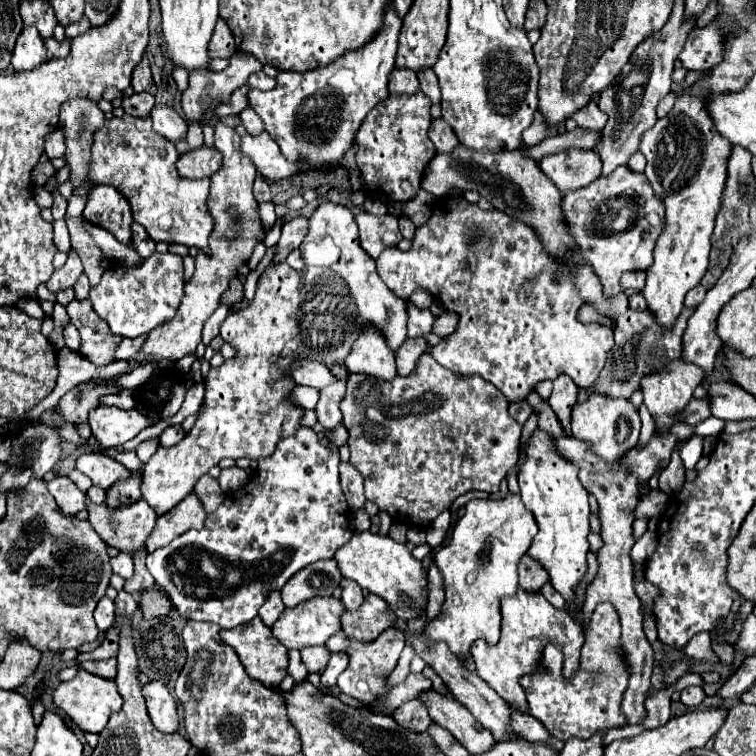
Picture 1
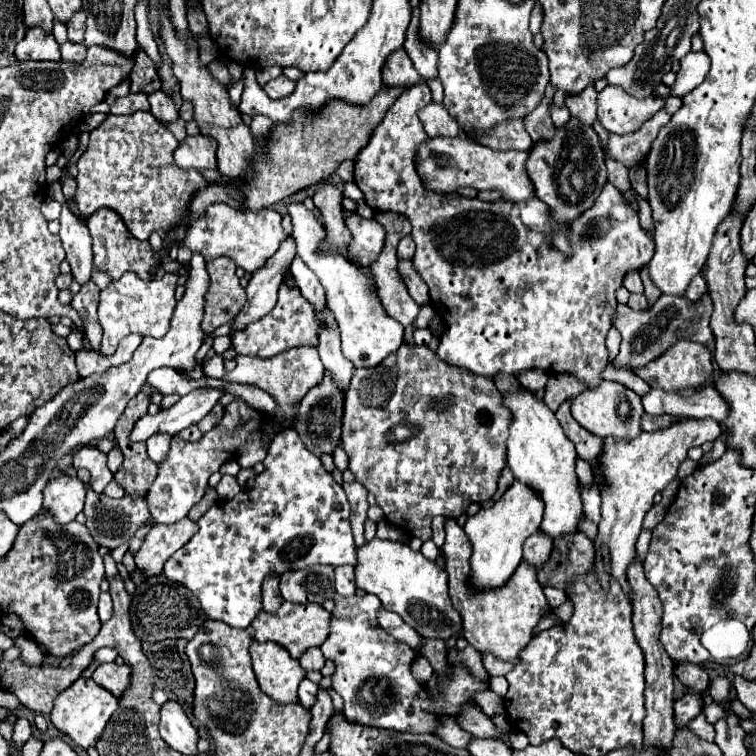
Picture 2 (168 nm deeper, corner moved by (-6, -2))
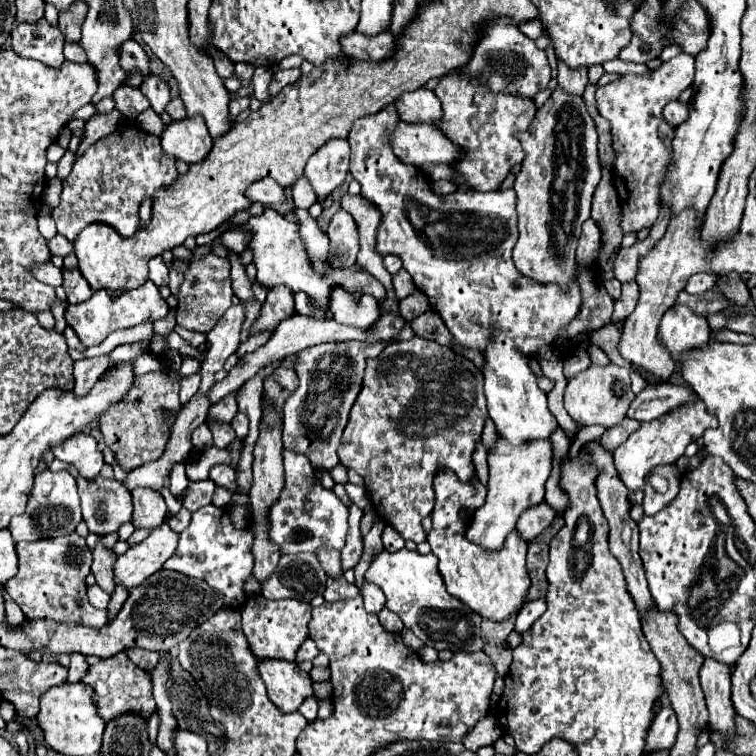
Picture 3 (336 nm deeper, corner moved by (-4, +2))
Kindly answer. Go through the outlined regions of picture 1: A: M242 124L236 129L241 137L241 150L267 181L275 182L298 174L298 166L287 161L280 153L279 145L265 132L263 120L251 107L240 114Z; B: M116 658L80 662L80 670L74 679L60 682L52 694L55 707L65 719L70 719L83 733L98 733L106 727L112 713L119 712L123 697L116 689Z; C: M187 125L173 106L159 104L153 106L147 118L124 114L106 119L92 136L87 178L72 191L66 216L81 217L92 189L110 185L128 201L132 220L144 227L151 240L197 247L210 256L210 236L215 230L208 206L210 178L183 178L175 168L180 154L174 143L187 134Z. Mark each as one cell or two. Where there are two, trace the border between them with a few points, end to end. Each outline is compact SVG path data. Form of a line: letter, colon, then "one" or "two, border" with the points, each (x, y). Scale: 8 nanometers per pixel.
A: two, border (242, 123), (242, 127), (252, 135), (264, 132)
B: two, border (80, 668), (82, 667), (97, 676), (113, 680)
C: two, border (149, 116), (152, 128), (173, 144)

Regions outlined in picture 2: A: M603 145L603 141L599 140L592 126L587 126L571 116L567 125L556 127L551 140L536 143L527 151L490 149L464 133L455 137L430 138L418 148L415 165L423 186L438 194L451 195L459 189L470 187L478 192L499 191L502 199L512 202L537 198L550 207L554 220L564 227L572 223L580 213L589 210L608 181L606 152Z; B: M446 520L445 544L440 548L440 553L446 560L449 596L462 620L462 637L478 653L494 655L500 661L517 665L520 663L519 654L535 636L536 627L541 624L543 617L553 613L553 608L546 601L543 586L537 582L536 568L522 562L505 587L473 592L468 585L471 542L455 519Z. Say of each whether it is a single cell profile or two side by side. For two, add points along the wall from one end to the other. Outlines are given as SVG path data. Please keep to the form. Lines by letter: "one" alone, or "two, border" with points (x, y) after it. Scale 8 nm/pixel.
A: two, border (530, 150), (525, 169), (533, 185), (533, 192), (536, 197)
B: one

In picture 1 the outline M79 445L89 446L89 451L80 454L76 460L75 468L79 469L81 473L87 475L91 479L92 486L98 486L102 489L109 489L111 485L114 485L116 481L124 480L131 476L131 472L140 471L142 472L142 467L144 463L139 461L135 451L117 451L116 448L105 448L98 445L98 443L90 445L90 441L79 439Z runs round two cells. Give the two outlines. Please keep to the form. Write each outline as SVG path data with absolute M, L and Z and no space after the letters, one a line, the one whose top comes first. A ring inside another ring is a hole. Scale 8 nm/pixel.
M83 438L79 439L79 445L89 446L89 451L101 453L101 455L110 457L111 460L118 461L120 465L125 466L130 472L142 472L144 463L141 463L141 461L139 461L139 458L137 458L135 451L117 451L116 448L105 448L98 445L98 443L93 444L94 447L92 447L92 444L90 445L90 441L83 440Z
M84 452L76 460L75 468L91 479L92 486L109 489L116 481L131 476L131 472L118 461L97 452Z

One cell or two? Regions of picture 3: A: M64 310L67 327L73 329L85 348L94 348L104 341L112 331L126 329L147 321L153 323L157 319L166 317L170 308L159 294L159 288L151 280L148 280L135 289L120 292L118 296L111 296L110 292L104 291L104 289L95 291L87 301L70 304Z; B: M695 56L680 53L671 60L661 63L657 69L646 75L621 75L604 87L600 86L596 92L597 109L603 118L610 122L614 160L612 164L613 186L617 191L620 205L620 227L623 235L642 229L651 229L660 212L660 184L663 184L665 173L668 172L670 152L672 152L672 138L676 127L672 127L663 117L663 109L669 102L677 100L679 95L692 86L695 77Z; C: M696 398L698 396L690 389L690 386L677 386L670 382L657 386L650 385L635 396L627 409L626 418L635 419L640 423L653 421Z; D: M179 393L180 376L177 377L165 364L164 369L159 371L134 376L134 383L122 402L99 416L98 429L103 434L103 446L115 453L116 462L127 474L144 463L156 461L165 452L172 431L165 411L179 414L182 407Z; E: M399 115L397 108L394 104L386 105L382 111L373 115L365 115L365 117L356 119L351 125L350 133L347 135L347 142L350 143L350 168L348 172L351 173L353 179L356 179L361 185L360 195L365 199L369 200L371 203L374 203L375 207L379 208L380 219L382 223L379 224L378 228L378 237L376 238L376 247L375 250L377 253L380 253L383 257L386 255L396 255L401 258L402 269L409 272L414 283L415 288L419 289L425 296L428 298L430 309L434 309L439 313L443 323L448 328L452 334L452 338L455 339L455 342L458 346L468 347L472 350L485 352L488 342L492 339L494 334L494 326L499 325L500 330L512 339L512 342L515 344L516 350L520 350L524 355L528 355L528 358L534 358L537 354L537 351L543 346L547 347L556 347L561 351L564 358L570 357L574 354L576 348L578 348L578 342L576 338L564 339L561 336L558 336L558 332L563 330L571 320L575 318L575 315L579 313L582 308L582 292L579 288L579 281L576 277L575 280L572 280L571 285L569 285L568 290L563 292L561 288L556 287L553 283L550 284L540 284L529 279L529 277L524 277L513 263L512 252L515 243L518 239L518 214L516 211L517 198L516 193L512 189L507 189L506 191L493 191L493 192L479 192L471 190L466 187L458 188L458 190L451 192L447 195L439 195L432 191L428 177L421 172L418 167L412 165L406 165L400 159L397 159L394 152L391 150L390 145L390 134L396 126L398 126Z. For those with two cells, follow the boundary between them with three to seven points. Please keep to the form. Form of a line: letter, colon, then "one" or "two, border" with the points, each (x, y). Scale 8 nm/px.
A: one
B: one
C: one
D: one
E: one

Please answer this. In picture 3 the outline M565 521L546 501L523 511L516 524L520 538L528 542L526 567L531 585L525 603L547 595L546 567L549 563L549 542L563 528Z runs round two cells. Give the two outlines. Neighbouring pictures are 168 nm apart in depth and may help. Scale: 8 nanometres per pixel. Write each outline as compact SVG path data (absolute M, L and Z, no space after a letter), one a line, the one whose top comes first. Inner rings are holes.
M546 501L531 506L530 510L523 511L516 524L520 538L531 542L547 529L558 515Z
M558 514L542 534L528 542L526 567L531 585L528 588L525 603L542 599L547 595L546 567L549 563L549 542L563 528L563 525L565 525L563 516Z

